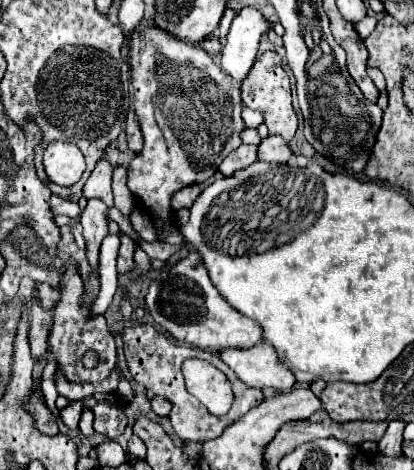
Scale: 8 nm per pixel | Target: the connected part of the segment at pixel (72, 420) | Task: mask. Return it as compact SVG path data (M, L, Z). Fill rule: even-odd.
M72 402L64 410L60 410L60 418L64 420L64 424L70 430L78 430L78 420L80 420L80 414L84 408L88 408L84 402Z

